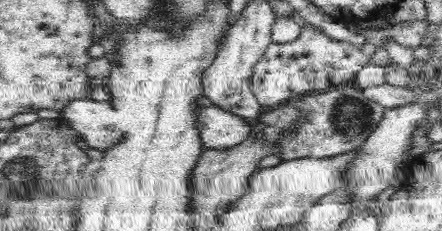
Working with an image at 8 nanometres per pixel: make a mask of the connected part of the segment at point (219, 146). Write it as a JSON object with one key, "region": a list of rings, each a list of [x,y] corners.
{"region":[[[216,106],[200,108],[196,125],[206,149],[226,150],[240,145],[255,129],[245,118]]]}

